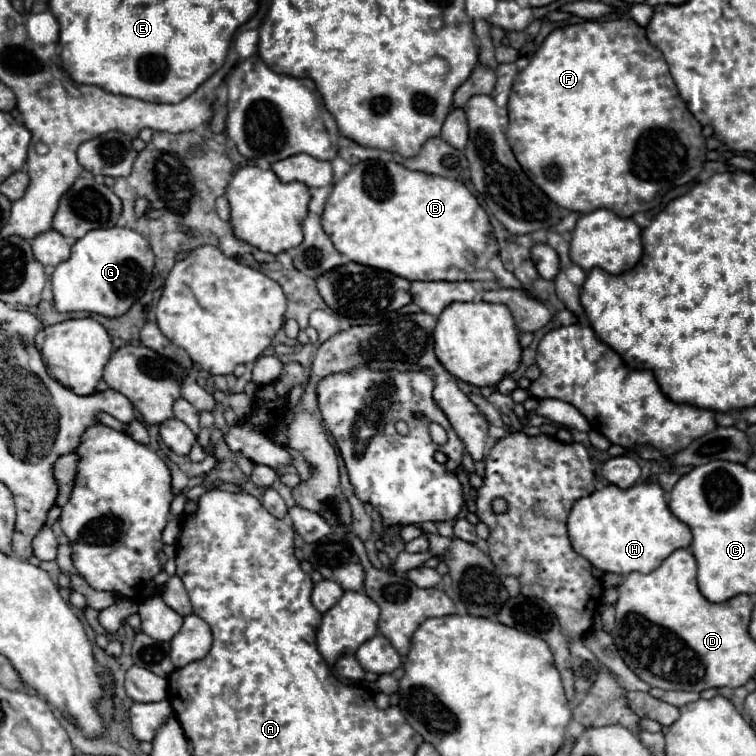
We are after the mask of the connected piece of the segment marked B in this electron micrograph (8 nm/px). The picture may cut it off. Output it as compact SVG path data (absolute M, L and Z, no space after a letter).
M394 161L358 163L334 183L322 213L322 225L334 247L350 261L390 271L408 281L496 281L494 285L498 287L524 289L524 285L510 271L506 271L500 261L498 243L486 211L468 191L468 187L456 179L424 175L422 171L406 169Z

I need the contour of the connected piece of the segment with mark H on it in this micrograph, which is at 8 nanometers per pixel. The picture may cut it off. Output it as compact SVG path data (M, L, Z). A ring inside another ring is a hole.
M636 483L628 489L606 485L578 499L568 517L568 535L572 547L596 569L618 575L654 571L672 551L692 543L690 527L672 515L658 483Z

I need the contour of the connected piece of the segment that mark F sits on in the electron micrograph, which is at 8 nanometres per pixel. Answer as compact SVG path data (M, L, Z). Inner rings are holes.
M618 17L618 19L608 19L608 21L584 21L578 25L566 25L554 29L544 43L538 47L534 53L530 65L518 73L512 93L508 99L508 113L510 113L510 125L508 125L508 143L522 165L524 173L536 183L556 205L578 211L578 213L590 213L600 207L608 207L610 211L616 211L620 217L632 217L636 211L650 211L652 201L656 193L662 189L664 193L670 191L672 187L686 185L698 177L706 163L706 137L702 135L702 125L692 119L692 113L688 111L686 103L680 99L680 93L676 89L676 83L668 71L668 63L664 61L664 55L648 43L646 29L640 27L636 21Z

